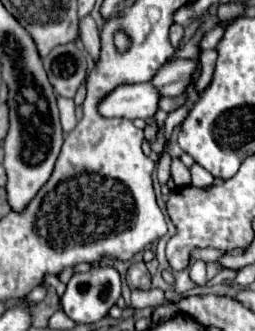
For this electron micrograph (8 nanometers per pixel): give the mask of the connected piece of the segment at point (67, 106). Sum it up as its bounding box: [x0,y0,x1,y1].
[58,97,76,133]

